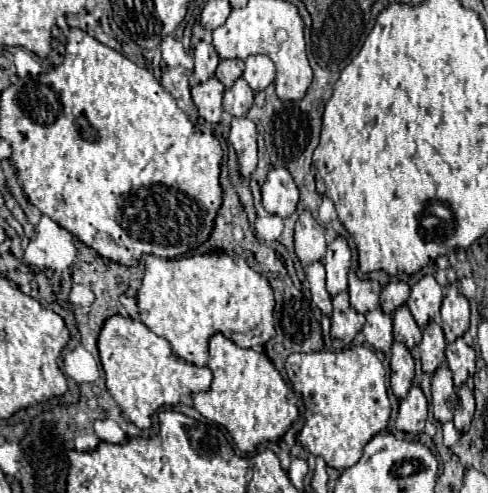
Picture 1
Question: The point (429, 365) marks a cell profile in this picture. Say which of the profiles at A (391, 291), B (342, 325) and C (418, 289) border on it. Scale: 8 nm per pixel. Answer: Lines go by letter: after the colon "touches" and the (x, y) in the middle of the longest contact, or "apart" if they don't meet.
A: apart
B: apart
C: touches (430, 321)

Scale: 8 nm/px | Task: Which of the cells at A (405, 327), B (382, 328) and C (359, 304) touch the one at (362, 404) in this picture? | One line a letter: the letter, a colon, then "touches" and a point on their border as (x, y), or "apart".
A: apart
B: touches (371, 347)
C: apart

